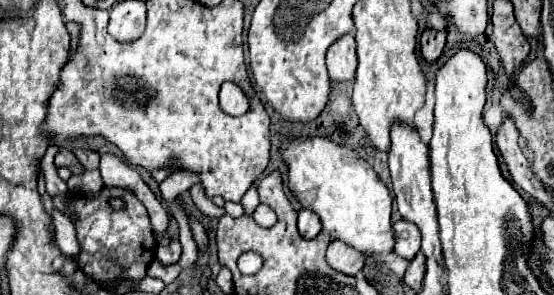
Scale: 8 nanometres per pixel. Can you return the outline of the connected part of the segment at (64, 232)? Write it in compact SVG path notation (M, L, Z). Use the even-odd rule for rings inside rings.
M52 211L52 223L54 223L54 235L52 235L52 245L58 247L64 255L78 255L80 245L76 241L76 229L70 221L70 217L66 217L60 211Z

